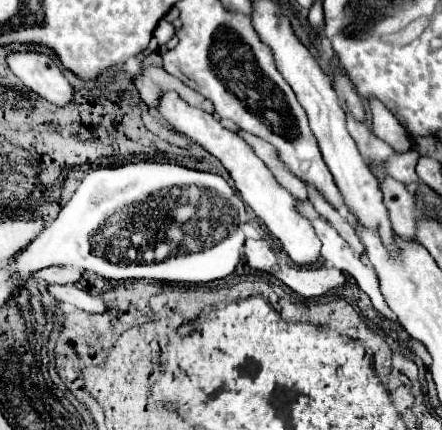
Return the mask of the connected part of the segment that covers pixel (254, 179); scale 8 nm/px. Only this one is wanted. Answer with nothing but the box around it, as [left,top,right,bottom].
[159,91,321,267]

